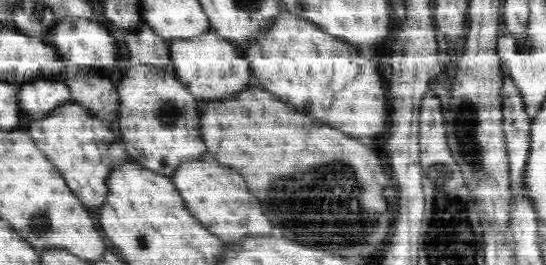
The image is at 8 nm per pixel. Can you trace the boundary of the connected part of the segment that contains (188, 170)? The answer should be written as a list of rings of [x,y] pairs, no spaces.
[[[193,160],[181,163],[181,166],[170,176],[177,187],[185,208],[195,216],[209,232],[221,236],[223,242],[235,242],[245,236],[269,236],[271,222],[263,214],[257,198],[247,190],[245,180],[217,162]]]

